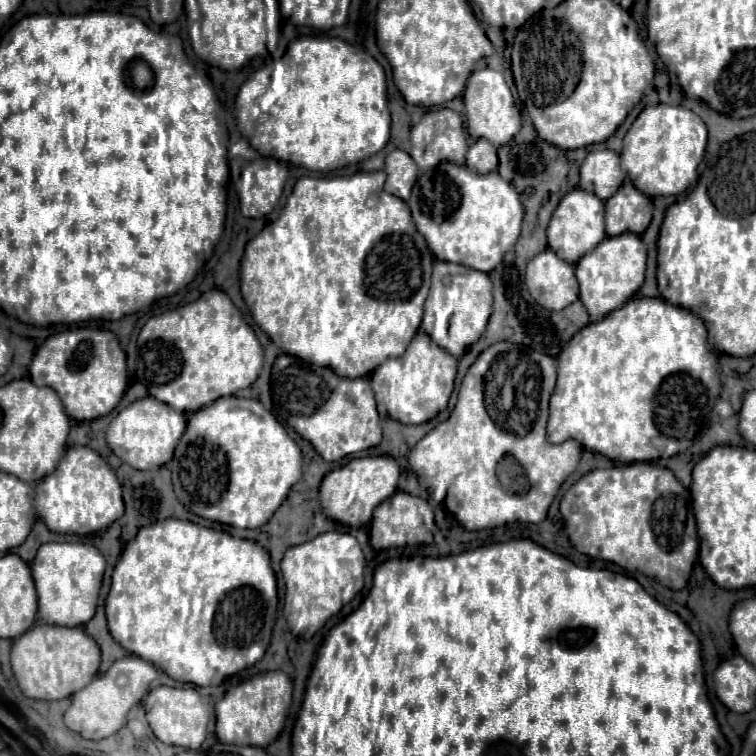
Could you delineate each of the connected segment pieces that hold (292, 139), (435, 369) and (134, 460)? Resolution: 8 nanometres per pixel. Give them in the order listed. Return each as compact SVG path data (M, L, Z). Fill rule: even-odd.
M303 36L288 45L282 59L256 71L238 91L238 129L264 157L274 157L310 171L334 171L378 153L390 135L386 105L386 75L382 65L364 49L338 37Z
M420 331L412 339L412 343L408 345L402 357L388 359L370 377L379 415L396 419L406 425L418 425L430 421L448 407L450 395L454 391L456 369L458 369L458 359L440 345L436 345L428 337L428 333Z
M144 397L130 403L110 421L106 429L106 443L110 445L114 455L120 457L130 467L140 471L158 469L172 459L176 443L180 441L180 435L184 433L184 427L186 427L184 413L174 411L166 403L160 403L152 397Z

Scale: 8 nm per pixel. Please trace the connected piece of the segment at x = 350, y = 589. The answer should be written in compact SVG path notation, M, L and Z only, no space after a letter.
M328 531L312 541L290 547L282 559L282 575L286 583L284 615L288 627L298 637L312 637L332 615L364 587L364 555L356 537L348 533Z

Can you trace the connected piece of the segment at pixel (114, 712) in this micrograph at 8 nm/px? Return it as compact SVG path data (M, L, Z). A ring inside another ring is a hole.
M126 655L88 687L72 695L72 705L64 713L64 725L84 739L104 739L114 735L126 721L128 711L144 697L150 683L156 679L156 667L136 655Z

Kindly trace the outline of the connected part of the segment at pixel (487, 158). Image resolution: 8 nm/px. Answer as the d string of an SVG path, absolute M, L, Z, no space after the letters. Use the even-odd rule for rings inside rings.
M478 139L466 153L466 167L474 173L490 173L498 167L496 147L486 139Z

